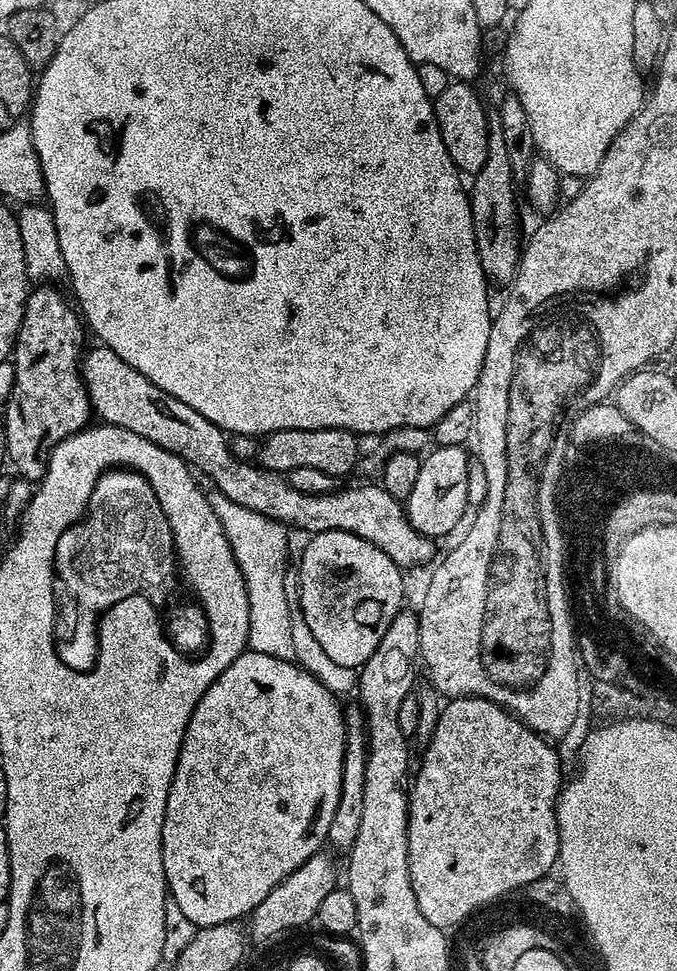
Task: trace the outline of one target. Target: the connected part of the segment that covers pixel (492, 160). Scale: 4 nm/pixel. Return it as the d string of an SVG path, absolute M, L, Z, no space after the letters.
M496 114L489 115L486 129L486 151L484 153L484 165L482 170L474 173L473 184L470 184L470 199L472 202L472 225L476 231L476 249L482 262L482 270L489 281L507 285L516 274L520 266L520 254L522 251L522 236L516 229L516 189L517 185L512 179L509 155L506 154L506 145L502 138L502 126Z

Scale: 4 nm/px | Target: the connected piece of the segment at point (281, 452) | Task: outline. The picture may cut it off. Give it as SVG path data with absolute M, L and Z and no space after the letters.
M341 428L278 430L263 437L258 448L258 463L260 467L277 474L293 472L298 466L311 466L314 470L322 470L322 474L339 478L346 475L352 467L357 467L362 456L359 442L361 443L357 433Z

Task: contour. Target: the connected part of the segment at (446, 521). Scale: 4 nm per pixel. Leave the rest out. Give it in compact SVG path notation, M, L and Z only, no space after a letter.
M436 446L420 461L414 490L410 491L406 501L406 511L414 530L426 537L437 538L436 536L444 536L447 532L454 531L459 526L464 512L469 511L466 486L470 457L464 451L461 446Z

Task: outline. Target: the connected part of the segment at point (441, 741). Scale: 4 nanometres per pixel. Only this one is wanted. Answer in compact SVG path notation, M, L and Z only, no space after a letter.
M458 696L449 699L443 705L434 727L433 736L429 738L423 749L424 757L420 760L420 769L415 769L414 779L410 784L408 797L408 865L410 866L410 882L414 886L414 898L418 898L418 910L422 910L426 922L434 926L451 930L452 927L463 925L460 916L468 912L472 905L480 904L488 897L496 896L505 888L513 891L527 887L530 882L549 875L557 867L560 858L560 827L556 821L556 802L560 799L562 779L560 780L560 766L562 759L559 751L552 748L547 739L539 732L528 728L518 716L513 716L501 704L495 704L481 696Z

